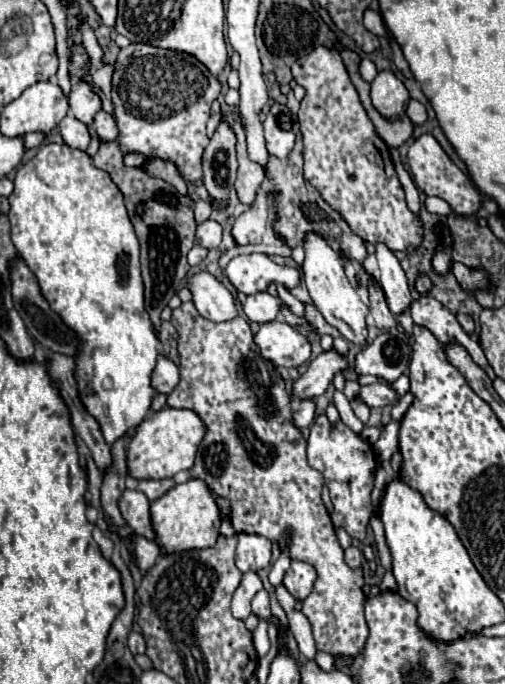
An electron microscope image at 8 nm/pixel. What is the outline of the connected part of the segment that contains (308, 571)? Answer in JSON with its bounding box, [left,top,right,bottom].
[284,561,316,601]

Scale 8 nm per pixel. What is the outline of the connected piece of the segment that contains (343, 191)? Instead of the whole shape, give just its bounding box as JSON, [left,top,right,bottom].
[292,47,422,251]

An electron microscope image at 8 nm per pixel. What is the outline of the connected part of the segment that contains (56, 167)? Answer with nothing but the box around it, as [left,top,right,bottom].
[10,145,158,445]

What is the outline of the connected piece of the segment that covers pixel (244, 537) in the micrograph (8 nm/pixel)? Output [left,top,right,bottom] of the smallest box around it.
[236,533,272,571]

